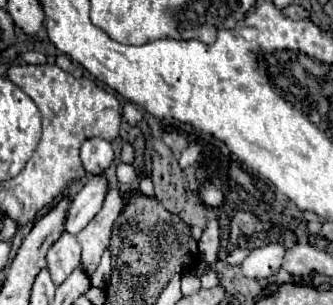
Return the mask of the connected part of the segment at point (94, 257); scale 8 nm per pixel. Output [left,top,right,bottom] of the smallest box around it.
[77,191,123,277]

